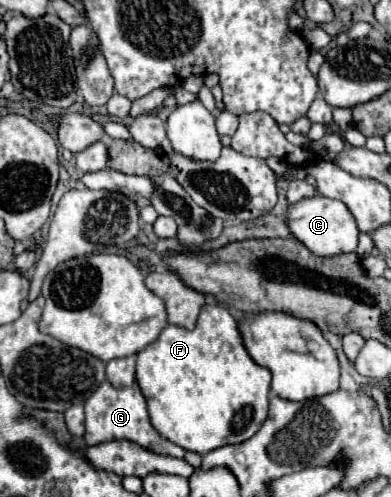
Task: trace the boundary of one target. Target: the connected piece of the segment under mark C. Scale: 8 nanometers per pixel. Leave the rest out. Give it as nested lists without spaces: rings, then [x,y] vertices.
[[[313,196],[297,204],[289,204],[287,216],[289,216],[289,228],[293,236],[317,256],[335,256],[335,254],[357,250],[359,228],[349,208],[339,200],[331,200],[325,196]]]

